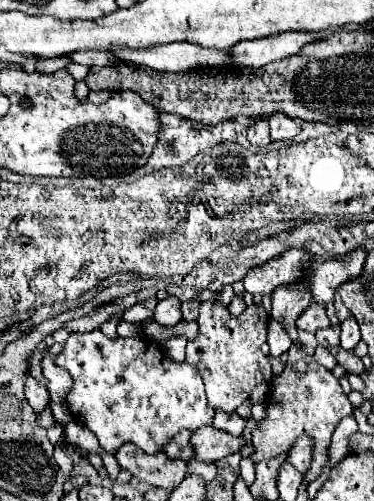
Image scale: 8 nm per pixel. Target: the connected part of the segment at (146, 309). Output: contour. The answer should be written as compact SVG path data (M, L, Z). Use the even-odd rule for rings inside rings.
M146 299L146 301L142 301L142 303L134 305L132 309L124 311L122 319L124 319L124 321L128 321L128 323L144 323L144 321L152 319L156 303L158 303L158 299Z

